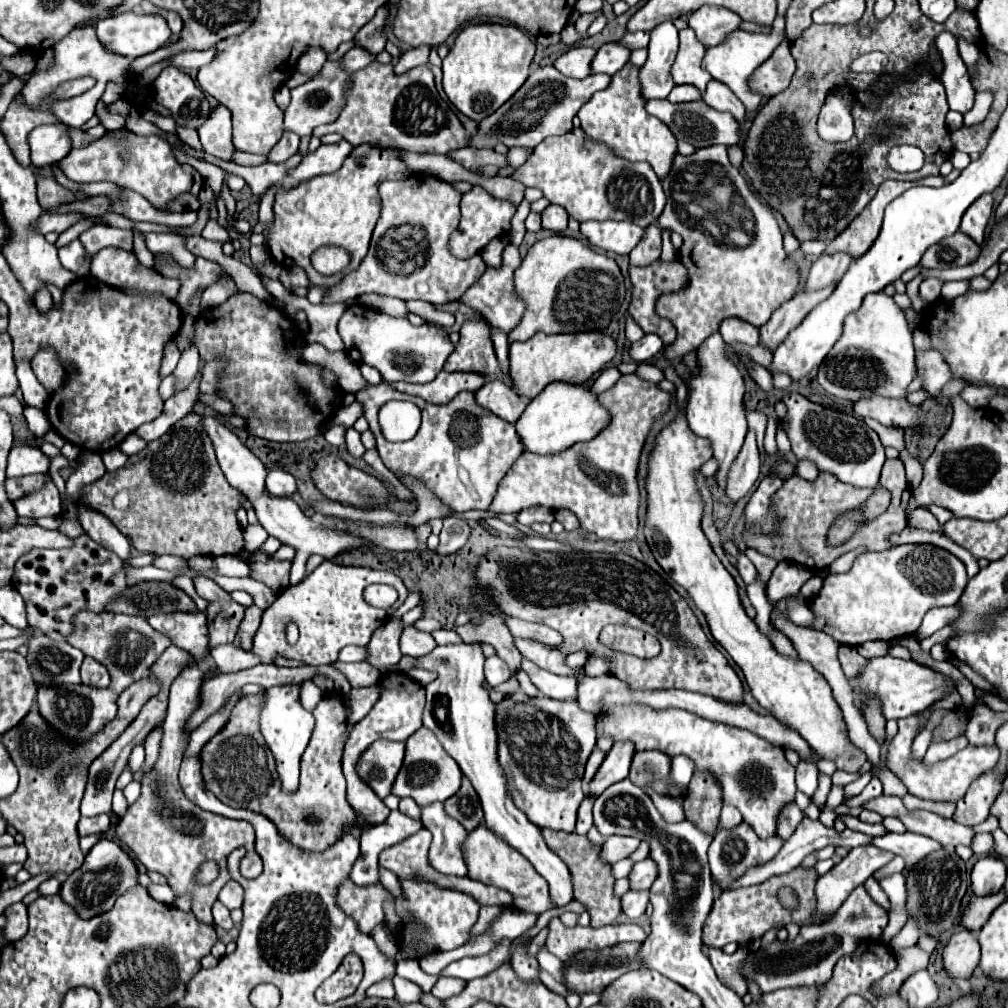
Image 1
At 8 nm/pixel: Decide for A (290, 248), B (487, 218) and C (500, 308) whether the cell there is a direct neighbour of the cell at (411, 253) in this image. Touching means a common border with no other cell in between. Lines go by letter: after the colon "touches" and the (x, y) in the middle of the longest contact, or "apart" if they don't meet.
A: touches (373, 229)
B: touches (454, 230)
C: touches (472, 284)

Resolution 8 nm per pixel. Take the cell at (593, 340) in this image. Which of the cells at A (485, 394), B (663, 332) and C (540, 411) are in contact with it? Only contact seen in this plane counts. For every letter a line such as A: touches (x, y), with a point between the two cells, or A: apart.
A: touches (518, 393)
B: apart
C: touches (558, 381)

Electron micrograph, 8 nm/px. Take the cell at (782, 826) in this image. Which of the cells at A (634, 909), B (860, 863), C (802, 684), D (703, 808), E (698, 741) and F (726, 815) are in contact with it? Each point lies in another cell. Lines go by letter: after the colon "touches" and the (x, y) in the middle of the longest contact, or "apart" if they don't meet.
A: apart
B: apart
C: apart
D: apart
E: touches (779, 813)
F: apart

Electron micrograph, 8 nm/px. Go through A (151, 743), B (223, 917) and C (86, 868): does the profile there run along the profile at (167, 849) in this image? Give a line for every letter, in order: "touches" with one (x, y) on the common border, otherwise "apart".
A: touches (159, 749)
B: touches (211, 912)
C: touches (128, 852)

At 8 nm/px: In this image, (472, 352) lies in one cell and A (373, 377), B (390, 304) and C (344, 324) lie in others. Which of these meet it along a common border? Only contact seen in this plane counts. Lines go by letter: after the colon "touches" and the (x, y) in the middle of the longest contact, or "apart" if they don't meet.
A: apart
B: apart
C: touches (447, 357)

